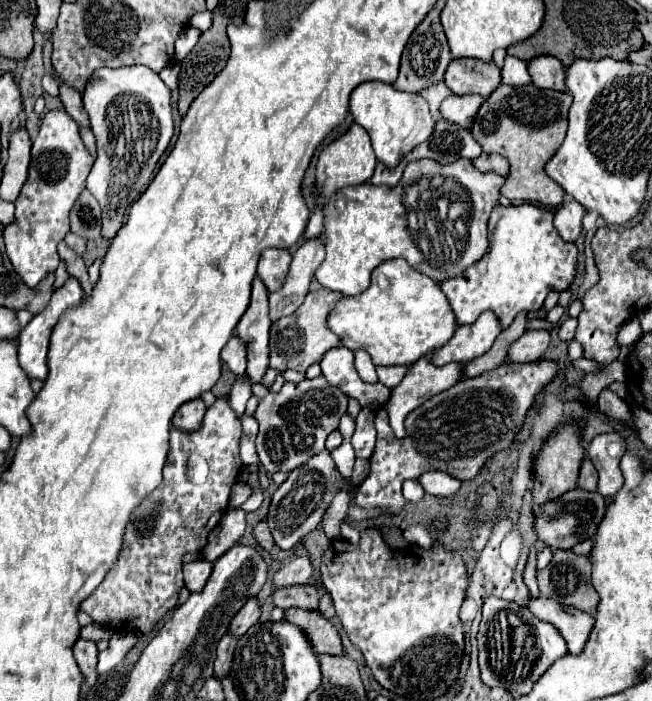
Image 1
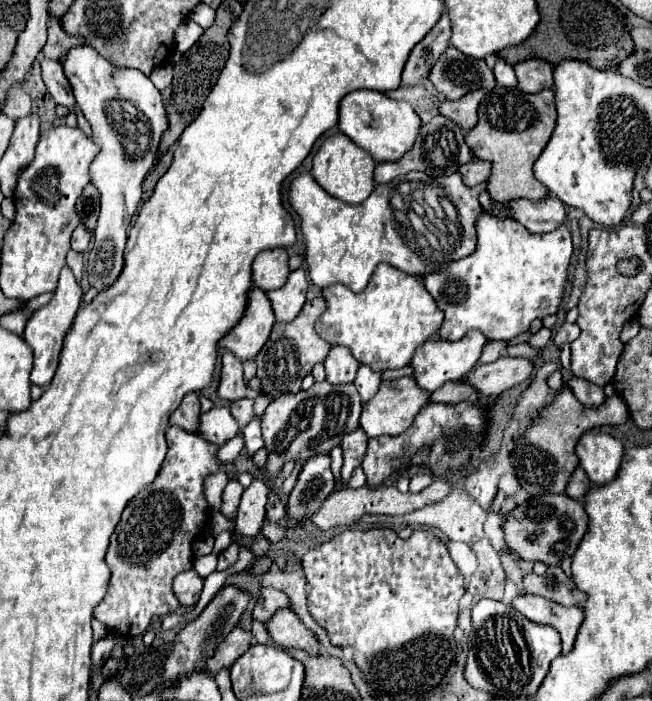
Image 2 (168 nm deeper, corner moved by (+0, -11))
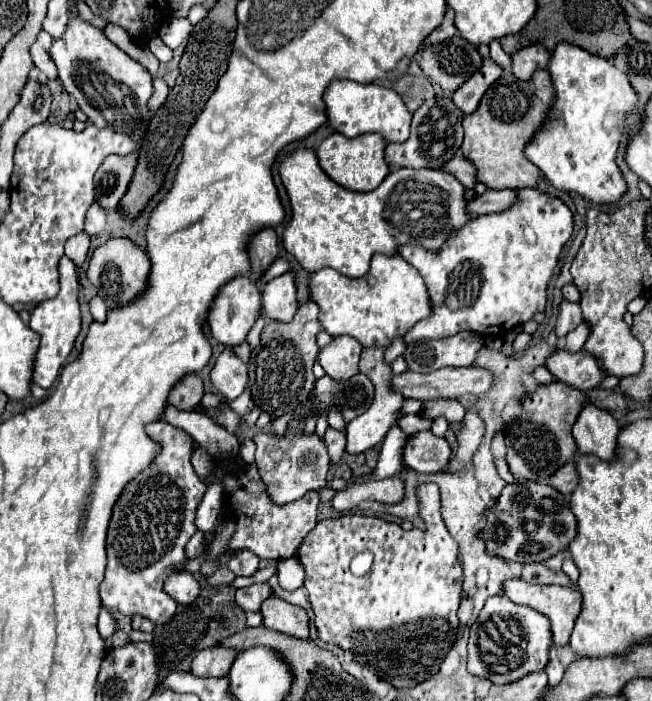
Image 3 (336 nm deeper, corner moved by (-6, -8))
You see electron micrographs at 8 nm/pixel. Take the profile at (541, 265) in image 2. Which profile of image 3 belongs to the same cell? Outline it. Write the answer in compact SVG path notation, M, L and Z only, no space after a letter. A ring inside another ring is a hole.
M518 189L514 207L502 213L486 215L478 225L466 223L462 229L454 231L436 253L420 245L400 245L398 253L420 271L432 305L430 315L418 321L410 333L406 333L406 343L452 337L460 331L476 331L484 337L496 337L516 325L524 325L536 311L544 311L548 281L554 273L564 243L572 235L572 229L572 211L558 197L538 189Z

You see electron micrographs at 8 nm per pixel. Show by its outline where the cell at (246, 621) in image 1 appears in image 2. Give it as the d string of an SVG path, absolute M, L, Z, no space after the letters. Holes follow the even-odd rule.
M236 626L208 660L208 672L216 674L220 668L230 668L248 646L252 646L252 632L244 630L242 626Z

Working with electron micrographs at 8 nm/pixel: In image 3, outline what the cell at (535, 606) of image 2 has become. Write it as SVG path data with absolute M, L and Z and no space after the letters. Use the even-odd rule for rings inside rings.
M508 579L502 587L502 593L518 603L518 605L530 605L536 611L544 613L550 619L550 631L552 631L552 641L556 647L564 647L570 641L572 629L574 629L574 621L580 615L582 609L582 595L576 587L562 587L562 585L530 585L522 579Z

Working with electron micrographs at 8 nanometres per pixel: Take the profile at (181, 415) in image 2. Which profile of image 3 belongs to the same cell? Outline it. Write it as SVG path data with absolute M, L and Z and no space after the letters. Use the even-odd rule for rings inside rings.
M186 375L182 377L182 381L178 383L178 387L174 387L170 391L170 397L168 397L168 403L178 407L178 409L184 409L184 411L190 411L190 409L196 409L200 405L200 399L204 395L204 387L202 387L202 379L198 375Z

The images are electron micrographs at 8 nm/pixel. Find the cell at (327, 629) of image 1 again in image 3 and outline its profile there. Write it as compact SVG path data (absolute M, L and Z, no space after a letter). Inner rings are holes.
M272 595L262 603L260 615L264 627L298 639L308 639L308 615L304 609L294 607Z

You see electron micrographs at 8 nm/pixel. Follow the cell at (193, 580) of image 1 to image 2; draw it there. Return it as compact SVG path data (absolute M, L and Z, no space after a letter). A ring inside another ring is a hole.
M194 570L182 572L174 578L174 594L182 606L194 606L204 588L204 578L200 578Z

